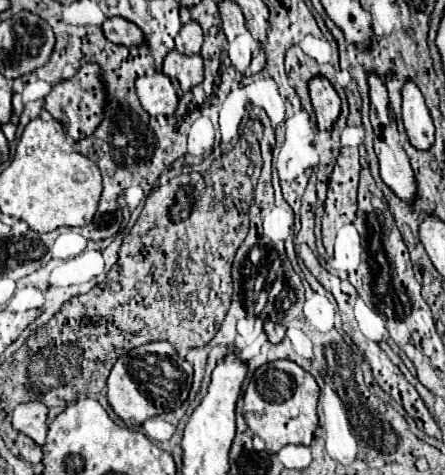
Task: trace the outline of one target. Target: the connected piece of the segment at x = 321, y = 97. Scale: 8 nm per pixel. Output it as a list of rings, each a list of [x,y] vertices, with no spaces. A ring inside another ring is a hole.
[[[319,75],[309,81],[309,95],[317,115],[317,127],[321,131],[331,131],[341,111],[341,99],[337,91],[325,77]]]

